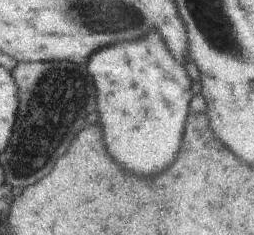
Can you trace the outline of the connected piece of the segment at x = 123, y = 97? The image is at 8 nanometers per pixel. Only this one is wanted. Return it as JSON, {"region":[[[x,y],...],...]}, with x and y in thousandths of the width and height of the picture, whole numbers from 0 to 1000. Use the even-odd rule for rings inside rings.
{"region":[[[571,149],[516,183],[413,200],[358,234],[343,294],[382,370],[382,481],[429,660],[508,736],[594,753],[697,677],[744,430],[752,336],[665,234],[634,149]]]}

